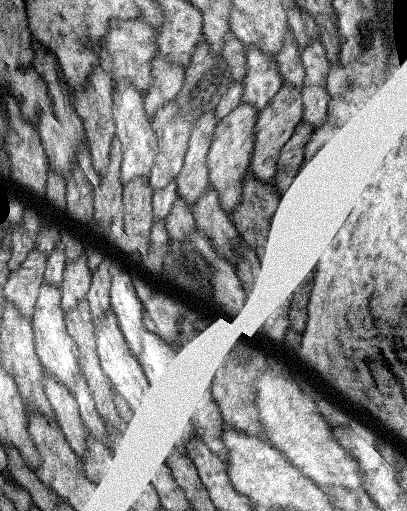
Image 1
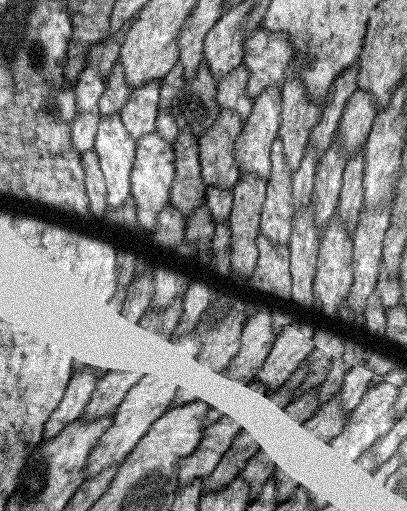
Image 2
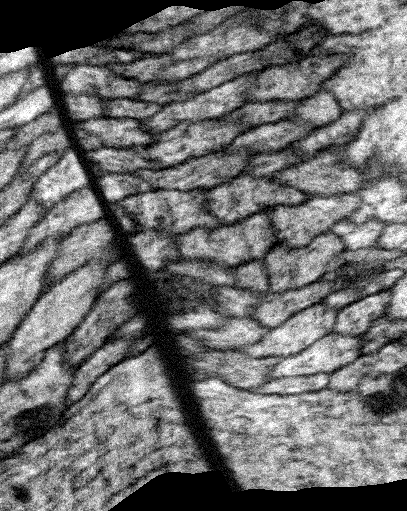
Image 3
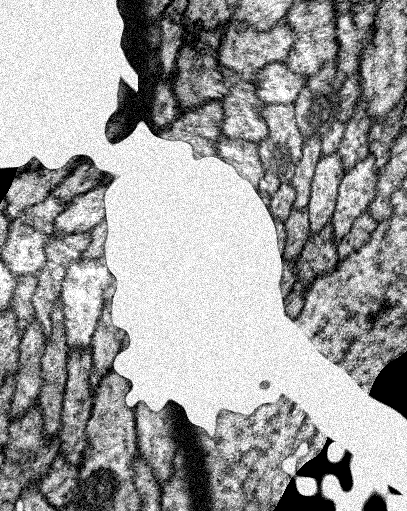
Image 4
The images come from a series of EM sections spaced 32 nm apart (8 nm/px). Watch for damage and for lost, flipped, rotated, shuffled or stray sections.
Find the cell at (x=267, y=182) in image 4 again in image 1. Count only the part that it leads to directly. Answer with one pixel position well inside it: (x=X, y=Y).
(x=163, y=201)

